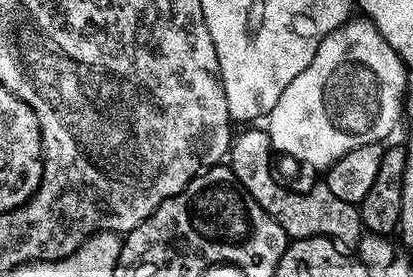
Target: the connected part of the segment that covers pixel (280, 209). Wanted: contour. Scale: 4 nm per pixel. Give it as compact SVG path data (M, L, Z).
M266 131L243 132L240 136L238 133L229 149L229 167L244 193L257 201L287 231L288 237L304 240L310 236L325 236L340 245L348 246L347 244L355 244L365 236L363 219L359 217L356 205L341 202L341 198L330 192L323 182L319 182L316 188L311 188L308 192L290 192L289 189L282 188L271 173L271 156L273 157L273 149Z

